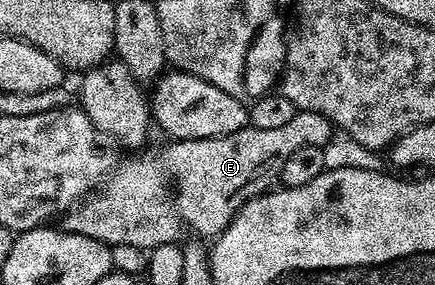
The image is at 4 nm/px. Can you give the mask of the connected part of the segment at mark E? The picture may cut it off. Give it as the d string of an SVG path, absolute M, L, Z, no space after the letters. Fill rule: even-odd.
M299 110L293 116L293 120L287 121L281 128L257 128L248 124L224 138L168 141L166 143L168 146L156 154L144 156L143 178L139 175L137 167L121 167L119 174L112 173L94 191L93 196L62 215L62 229L70 234L101 240L109 247L117 244L133 244L133 248L141 248L146 252L161 248L161 244L178 243L179 237L183 234L183 225L187 225L195 233L192 235L200 239L214 240L235 219L235 213L243 205L259 194L268 193L280 181L282 168L293 152L303 147L324 147L332 133L333 124L328 118L317 112Z

